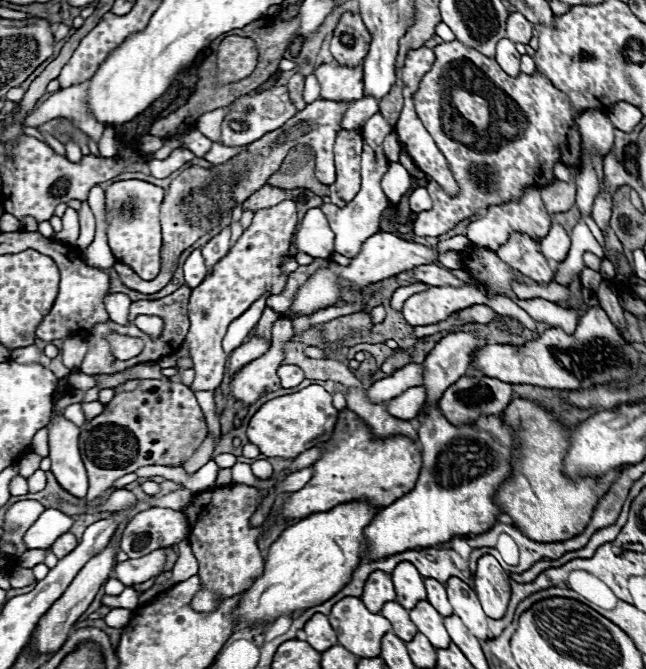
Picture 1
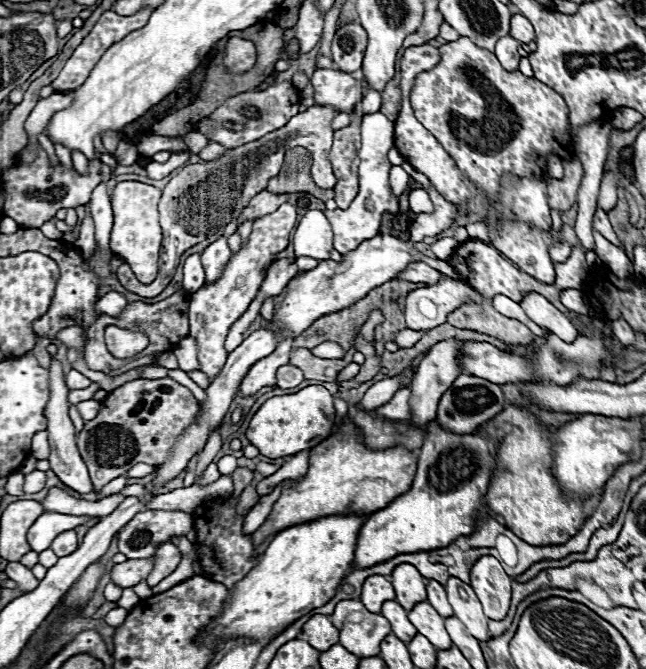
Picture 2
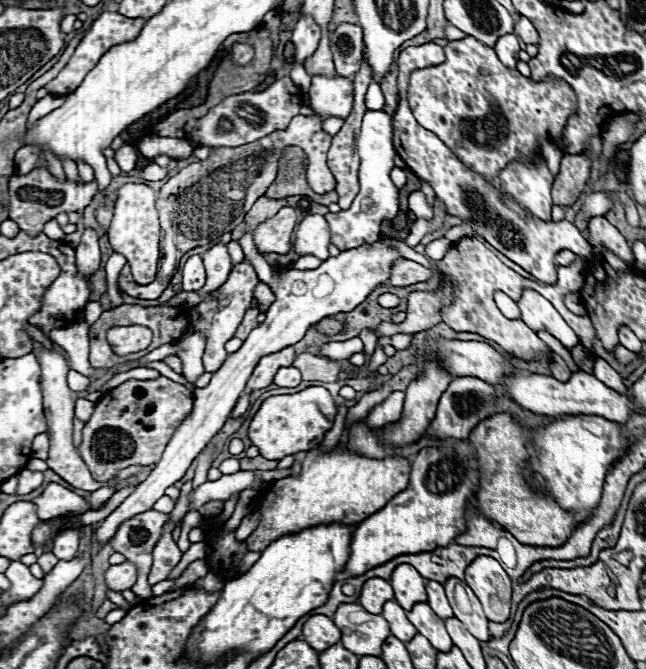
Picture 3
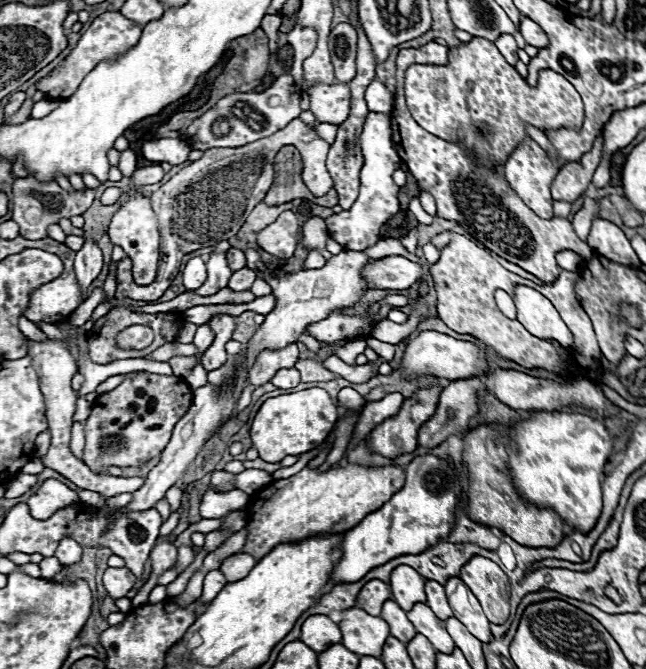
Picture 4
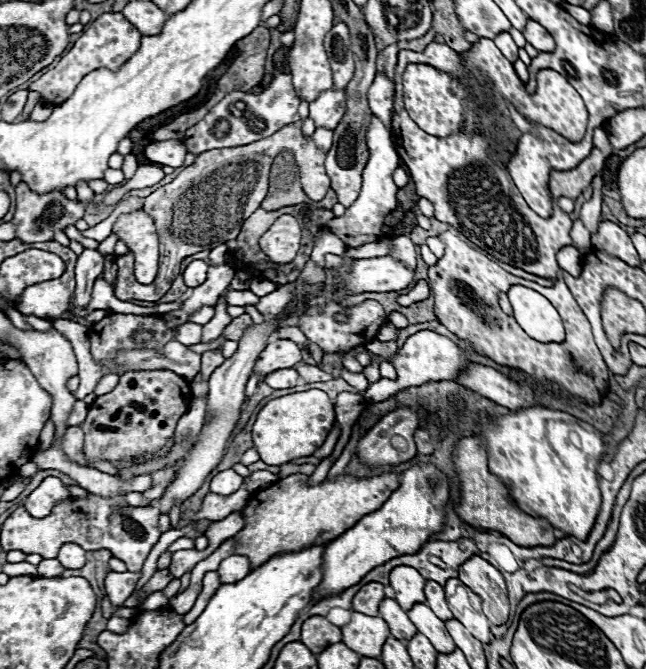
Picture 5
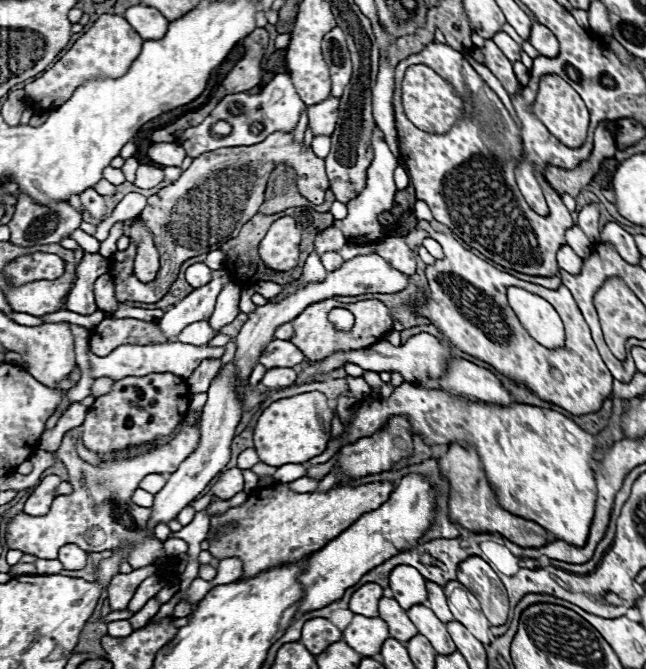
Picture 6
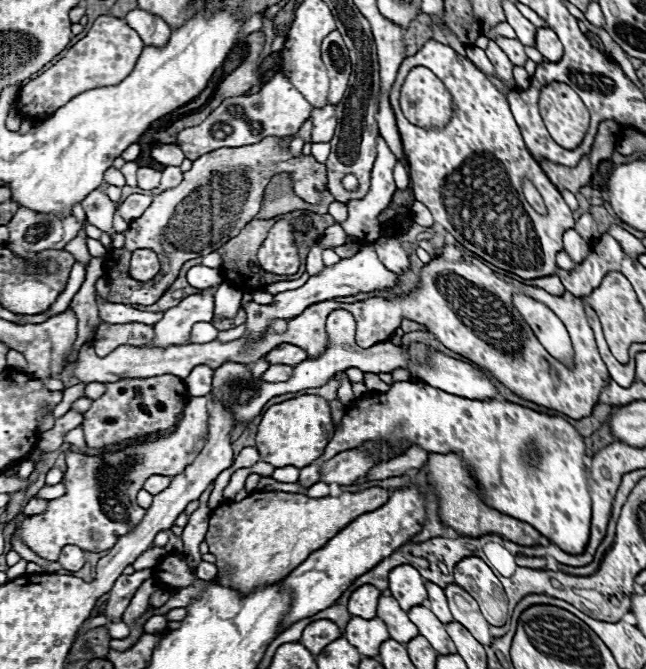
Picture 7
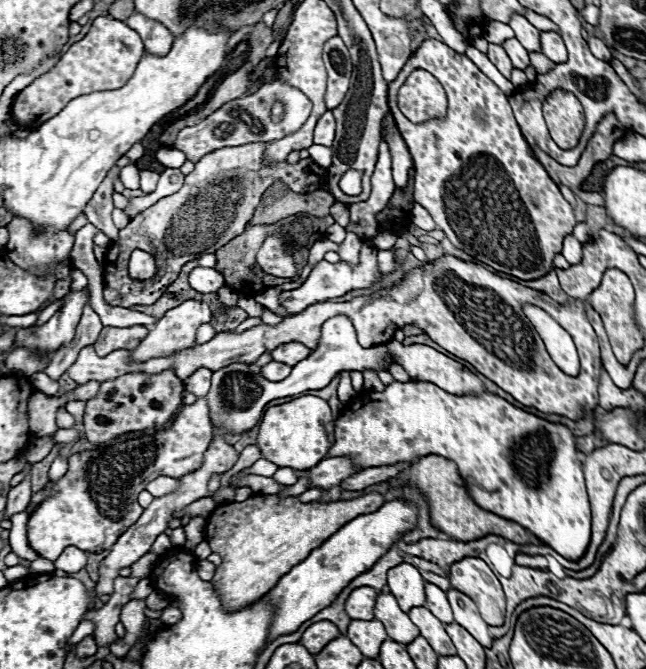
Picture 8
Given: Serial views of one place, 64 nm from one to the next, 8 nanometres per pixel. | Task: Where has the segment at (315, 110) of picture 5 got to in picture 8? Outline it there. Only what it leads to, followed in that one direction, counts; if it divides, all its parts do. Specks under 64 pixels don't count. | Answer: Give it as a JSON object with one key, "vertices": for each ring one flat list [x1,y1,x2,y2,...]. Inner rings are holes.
{"vertices":[[328,110,326,114,320,116,320,120,318,120,318,124,316,124,316,130,314,130,314,144,332,146,332,142,334,142,334,130,336,130,334,116,332,116,332,112]]}

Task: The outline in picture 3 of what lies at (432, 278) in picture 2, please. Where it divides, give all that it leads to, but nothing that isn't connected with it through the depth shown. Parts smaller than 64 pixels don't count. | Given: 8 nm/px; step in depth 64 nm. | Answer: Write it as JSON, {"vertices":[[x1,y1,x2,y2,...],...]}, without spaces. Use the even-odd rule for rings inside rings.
{"vertices":[[396,260,392,266,390,266,390,278,386,280,386,284,390,286,398,286,398,288,404,288,404,286,410,286,410,284,416,284,416,282,426,282,434,272,430,268,424,268,412,260]]}

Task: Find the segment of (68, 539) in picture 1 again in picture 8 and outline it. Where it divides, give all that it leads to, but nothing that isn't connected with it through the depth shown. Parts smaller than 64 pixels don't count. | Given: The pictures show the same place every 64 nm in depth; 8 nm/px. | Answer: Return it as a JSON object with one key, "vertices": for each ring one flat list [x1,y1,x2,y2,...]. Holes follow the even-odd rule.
{"vertices":[[68,546,60,556,58,560,54,562,58,570,64,570,64,572,78,572,86,566,86,552,84,550,78,550,74,546]]}

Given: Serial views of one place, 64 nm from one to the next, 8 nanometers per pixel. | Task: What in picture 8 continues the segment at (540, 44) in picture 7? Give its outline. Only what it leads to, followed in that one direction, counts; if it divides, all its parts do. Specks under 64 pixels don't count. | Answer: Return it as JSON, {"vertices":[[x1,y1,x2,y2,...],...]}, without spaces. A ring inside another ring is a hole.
{"vertices":[[542,32,542,54,546,54,556,64,562,64,568,60,566,46,556,32]]}

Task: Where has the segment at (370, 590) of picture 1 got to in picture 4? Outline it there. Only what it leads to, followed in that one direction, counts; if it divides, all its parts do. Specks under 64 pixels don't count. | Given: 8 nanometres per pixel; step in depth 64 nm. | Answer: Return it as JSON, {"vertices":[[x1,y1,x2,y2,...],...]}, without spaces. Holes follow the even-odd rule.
{"vertices":[[370,580,360,590,356,598,356,608,362,608,372,616,380,616,380,608,388,598,390,598,390,586,384,584,382,580]]}

